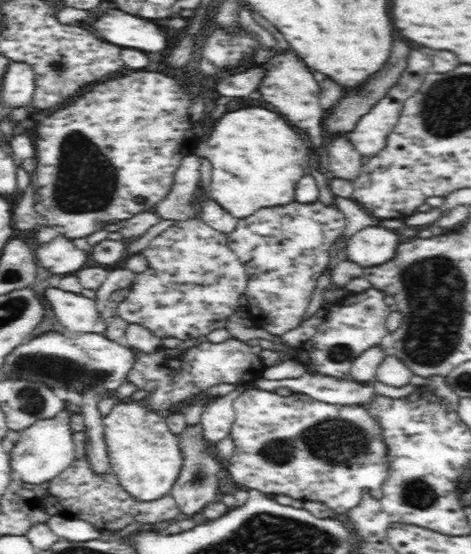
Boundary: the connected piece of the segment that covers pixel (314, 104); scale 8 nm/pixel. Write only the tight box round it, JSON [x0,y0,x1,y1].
[260,50,325,145]

